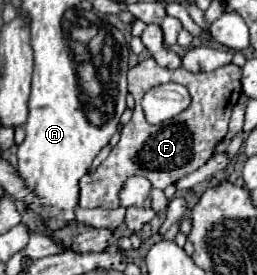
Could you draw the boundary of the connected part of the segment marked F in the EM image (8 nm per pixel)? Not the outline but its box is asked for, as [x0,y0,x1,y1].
[79,58,241,208]

